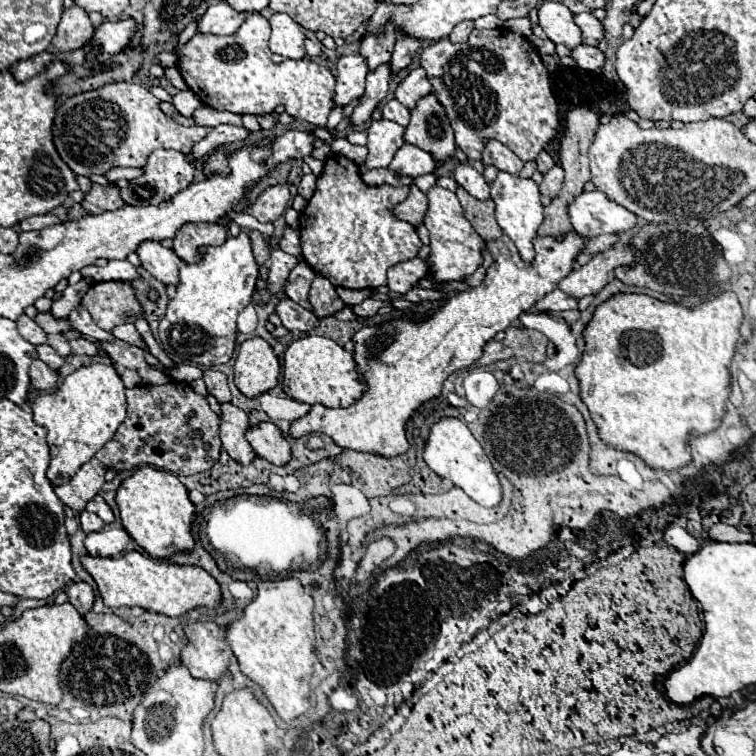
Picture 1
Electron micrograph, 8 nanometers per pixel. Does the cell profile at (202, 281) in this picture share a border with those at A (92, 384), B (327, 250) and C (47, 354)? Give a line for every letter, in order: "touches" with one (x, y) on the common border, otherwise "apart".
A: apart
B: apart
C: apart

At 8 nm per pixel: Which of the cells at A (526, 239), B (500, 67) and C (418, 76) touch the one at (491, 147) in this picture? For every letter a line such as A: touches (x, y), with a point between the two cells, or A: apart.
A: touches (509, 172)
B: touches (503, 145)
C: apart

